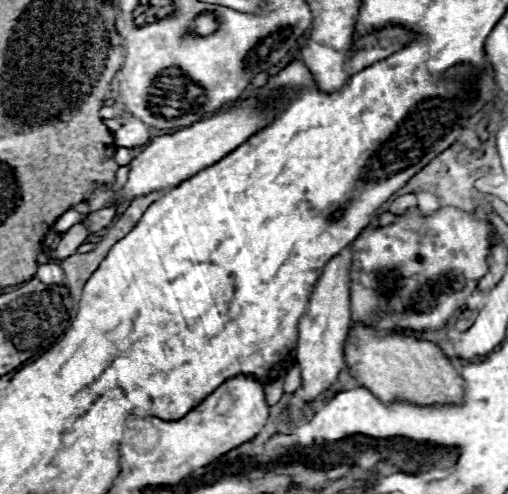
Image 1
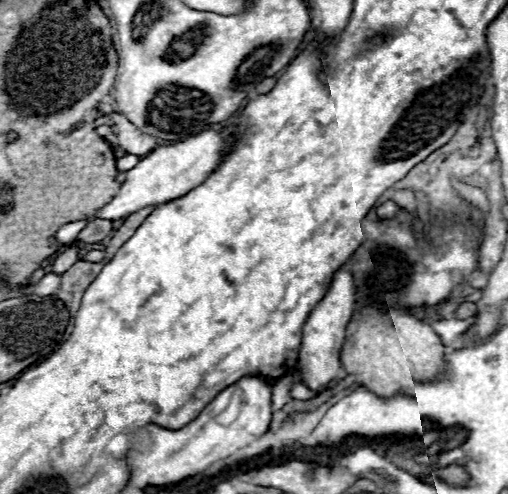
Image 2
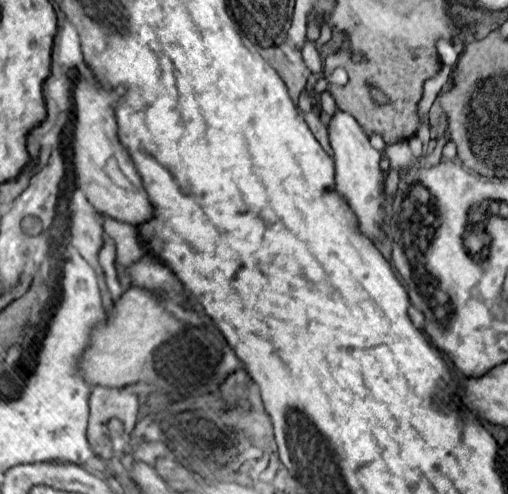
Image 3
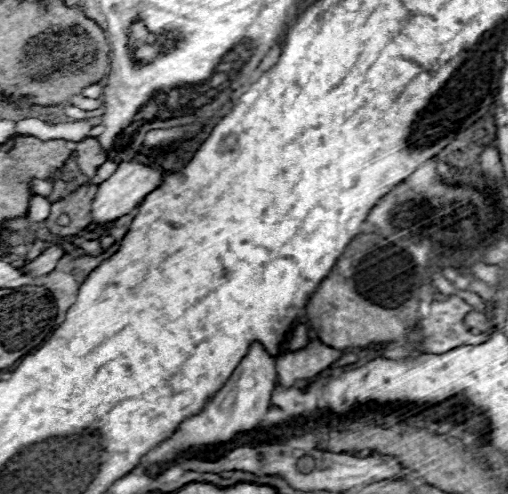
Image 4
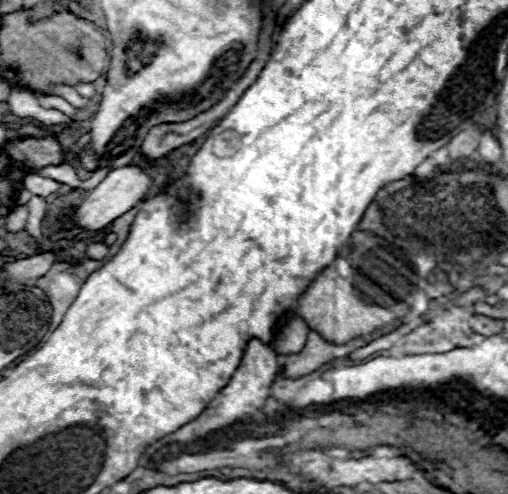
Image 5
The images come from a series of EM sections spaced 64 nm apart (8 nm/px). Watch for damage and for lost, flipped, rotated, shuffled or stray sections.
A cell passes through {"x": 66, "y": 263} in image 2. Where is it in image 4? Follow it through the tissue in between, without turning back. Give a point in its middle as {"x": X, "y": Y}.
{"x": 46, "y": 262}

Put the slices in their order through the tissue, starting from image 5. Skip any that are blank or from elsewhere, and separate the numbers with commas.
5, 4, 3, 2, 1

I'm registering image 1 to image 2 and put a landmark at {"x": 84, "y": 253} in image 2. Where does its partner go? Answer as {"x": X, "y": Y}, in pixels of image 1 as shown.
{"x": 82, "y": 244}

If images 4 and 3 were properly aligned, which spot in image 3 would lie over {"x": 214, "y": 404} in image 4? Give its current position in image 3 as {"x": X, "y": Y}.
{"x": 119, "y": 158}

